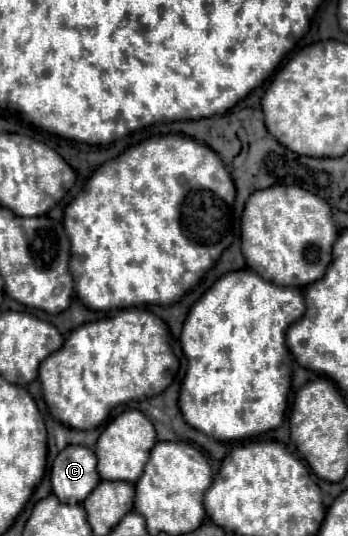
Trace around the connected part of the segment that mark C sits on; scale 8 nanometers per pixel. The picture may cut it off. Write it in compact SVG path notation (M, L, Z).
M66 446L50 470L52 492L60 502L82 504L86 494L100 482L96 472L94 450L86 446Z

